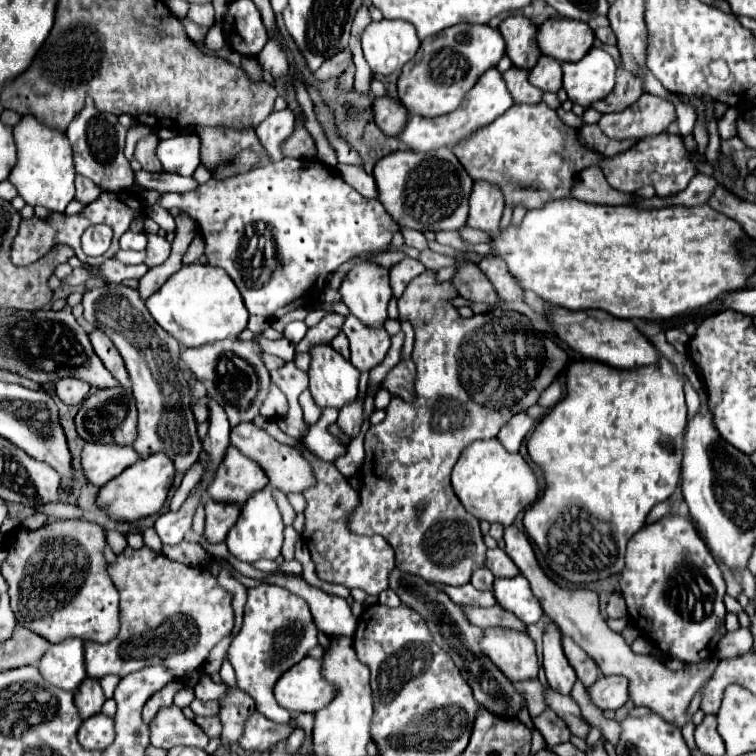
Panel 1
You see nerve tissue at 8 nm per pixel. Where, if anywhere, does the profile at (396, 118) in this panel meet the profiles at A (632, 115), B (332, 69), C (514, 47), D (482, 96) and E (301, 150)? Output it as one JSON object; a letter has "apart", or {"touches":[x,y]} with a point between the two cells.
{"A":"apart","B":"apart","C":"apart","D":{"touches":[404,126]},"E":"apart"}

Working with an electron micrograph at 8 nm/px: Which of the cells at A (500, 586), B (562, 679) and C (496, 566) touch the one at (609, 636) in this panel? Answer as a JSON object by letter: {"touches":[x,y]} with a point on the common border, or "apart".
{"A":{"touches":[532,592]},"B":{"touches":[557,626]},"C":{"touches":[512,560]}}

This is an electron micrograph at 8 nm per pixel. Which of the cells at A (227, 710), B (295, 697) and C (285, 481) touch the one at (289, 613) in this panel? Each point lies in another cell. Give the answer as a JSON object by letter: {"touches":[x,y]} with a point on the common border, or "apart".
{"A":{"touches":[250,697]},"B":{"touches":[276,682]},"C":"apart"}

